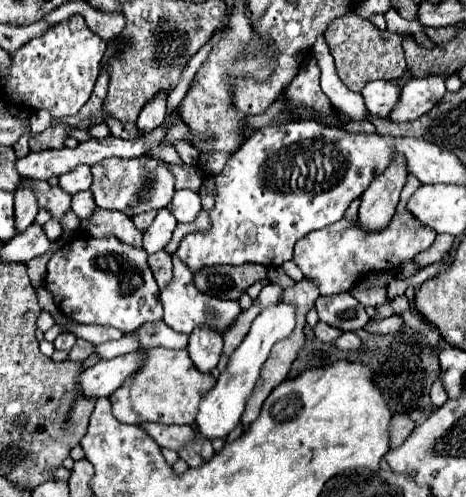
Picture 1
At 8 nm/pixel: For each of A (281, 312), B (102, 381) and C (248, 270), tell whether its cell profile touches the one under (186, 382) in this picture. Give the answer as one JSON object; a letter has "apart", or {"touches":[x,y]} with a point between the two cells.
{"A":{"touches":[200,400]},"B":{"touches":[131,373]},"C":"apart"}

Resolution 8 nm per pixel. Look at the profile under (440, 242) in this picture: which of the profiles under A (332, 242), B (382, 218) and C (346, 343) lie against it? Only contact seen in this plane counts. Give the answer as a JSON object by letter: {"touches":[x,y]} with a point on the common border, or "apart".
{"A":{"touches":[426,249]},"B":"apart","C":"apart"}

